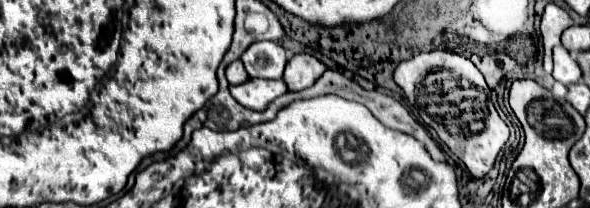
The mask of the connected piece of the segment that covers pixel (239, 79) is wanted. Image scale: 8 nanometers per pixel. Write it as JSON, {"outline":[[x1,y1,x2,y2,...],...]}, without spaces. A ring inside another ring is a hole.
{"outline":[[236,60,236,62,232,62,232,64,226,68,226,78,228,78,230,84,236,86,236,84,244,84,250,76,248,76,244,64,242,64,240,60]]}

